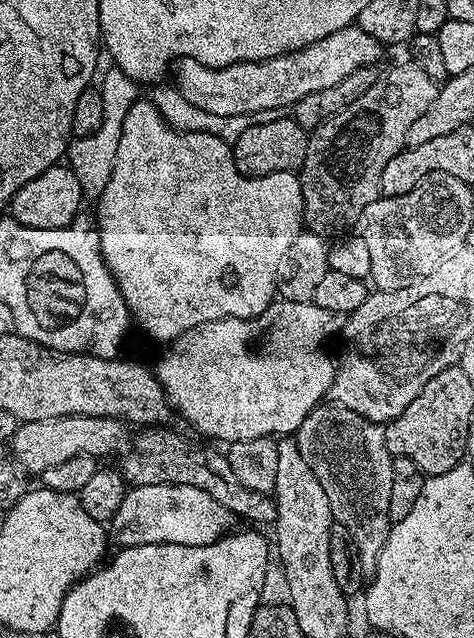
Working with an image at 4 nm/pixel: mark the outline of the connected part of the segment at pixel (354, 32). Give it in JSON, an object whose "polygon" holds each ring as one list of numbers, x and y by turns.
{"polygon":[[357,24,343,27,343,31,335,31,335,35,327,35,327,39,319,39,319,43,311,43,299,51,291,51,283,55,275,55,266,61,240,61,227,67,218,69,208,69,203,63,199,63,195,57,183,57,176,62,177,81,175,88,187,99,187,103,195,103,195,107,203,107,203,111,211,111,211,115,220,117,234,117,243,115,250,117,252,113,259,111,271,111,272,109,288,110,303,95,311,95,315,91,324,91,326,87,335,87,335,83,340,83,347,79,347,75,359,71,359,67,377,65,380,62,383,46,367,31,363,31]]}

